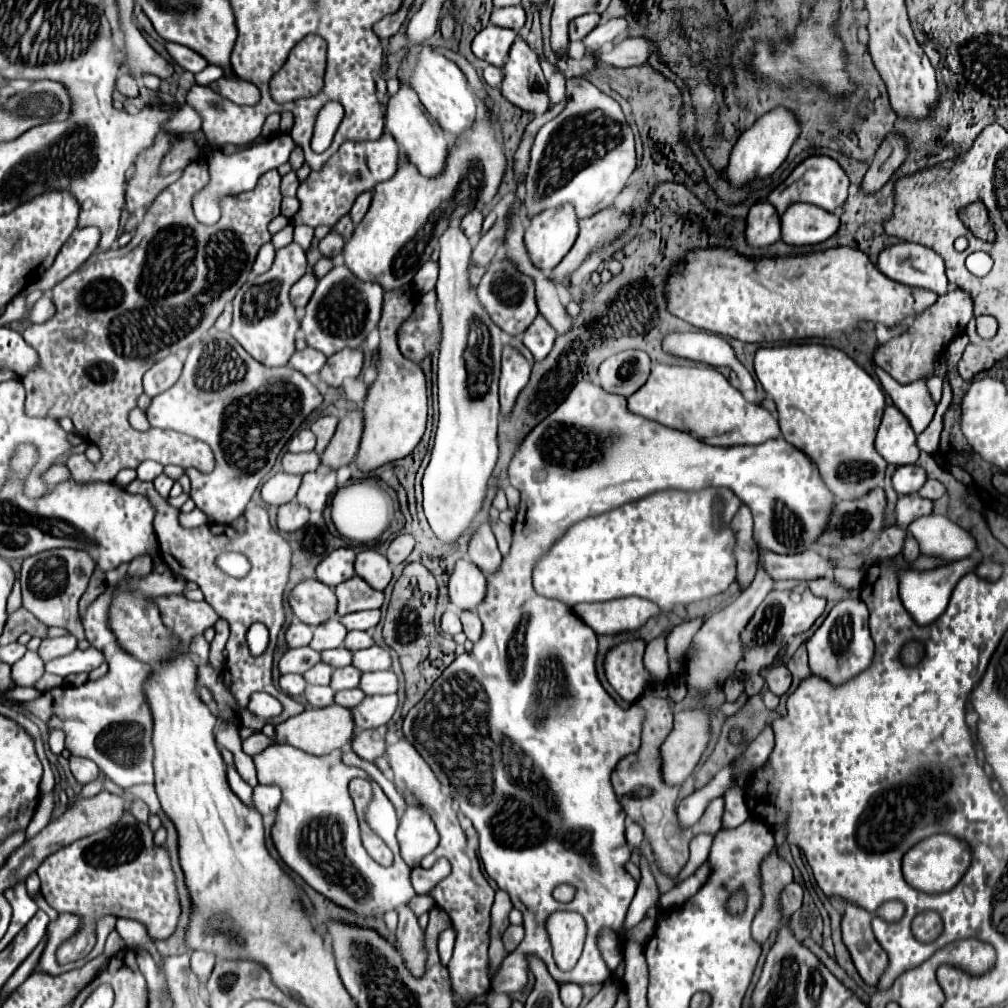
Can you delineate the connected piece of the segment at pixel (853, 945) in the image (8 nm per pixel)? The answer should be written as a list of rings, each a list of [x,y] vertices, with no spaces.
[[[847,903],[841,929],[843,943],[851,953],[857,973],[867,985],[877,985],[889,959],[887,953],[877,945],[877,939],[873,937],[871,919],[873,919],[871,913]]]

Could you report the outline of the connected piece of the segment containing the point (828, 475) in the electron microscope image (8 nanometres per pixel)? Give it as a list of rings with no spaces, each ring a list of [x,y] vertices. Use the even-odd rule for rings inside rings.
[[[809,342],[759,349],[755,355],[755,375],[765,393],[771,395],[777,405],[783,439],[807,453],[817,463],[825,485],[835,493],[837,499],[859,499],[871,489],[881,487],[887,461],[875,451],[873,443],[885,409],[885,393],[865,369],[861,369],[840,349]]]

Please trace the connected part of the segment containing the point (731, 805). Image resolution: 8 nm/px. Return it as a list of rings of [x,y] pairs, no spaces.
[[[741,791],[741,797],[731,797],[725,799],[725,811],[723,811],[723,827],[739,827],[741,823],[745,823],[749,817],[747,805],[745,805],[745,797]]]

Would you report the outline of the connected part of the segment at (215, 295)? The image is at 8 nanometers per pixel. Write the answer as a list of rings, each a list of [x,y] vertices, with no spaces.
[[[199,157],[185,168],[180,179],[155,197],[143,221],[137,225],[133,241],[125,247],[91,255],[73,275],[67,277],[67,281],[61,281],[53,289],[51,297],[57,307],[55,317],[41,325],[29,325],[23,333],[25,341],[37,349],[39,355],[39,369],[31,369],[31,373],[23,377],[27,391],[25,413],[29,417],[55,417],[57,421],[61,417],[69,417],[77,433],[101,449],[101,459],[97,463],[79,459],[79,463],[69,465],[69,471],[77,481],[113,481],[121,469],[135,469],[147,459],[153,459],[161,465],[179,465],[183,469],[195,467],[203,473],[211,473],[215,467],[215,459],[207,443],[173,431],[165,431],[165,437],[159,429],[135,431],[127,421],[129,411],[137,407],[137,399],[143,393],[141,379],[145,371],[171,355],[173,349],[177,353],[179,349],[189,347],[213,327],[217,317],[223,313],[223,307],[235,297],[251,273],[251,265],[259,247],[271,241],[267,225],[279,215],[279,205],[283,199],[279,189],[281,175],[277,169],[267,171],[253,191],[237,197],[225,197],[223,215],[211,227],[197,223],[191,209],[191,195],[207,185],[207,181],[207,161],[205,157]]]

